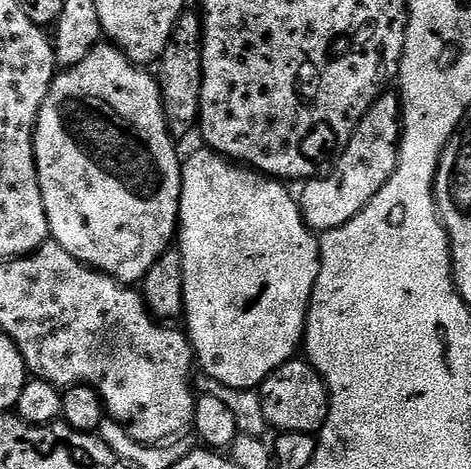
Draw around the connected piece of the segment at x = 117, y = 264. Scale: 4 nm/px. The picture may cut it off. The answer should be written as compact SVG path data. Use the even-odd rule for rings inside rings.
M100 43L99 47L93 49L89 58L77 66L60 71L55 81L49 86L49 94L45 94L45 102L41 102L41 114L37 118L35 127L35 165L39 171L39 185L45 202L45 214L51 231L50 239L60 244L73 258L77 258L90 268L96 268L123 284L138 285L145 278L145 274L172 247L177 236L179 226L179 199L181 198L181 174L183 173L183 160L175 149L176 137L171 135L169 126L165 120L163 99L159 89L158 79L151 76L146 67L132 62L124 52L112 46L110 43Z

